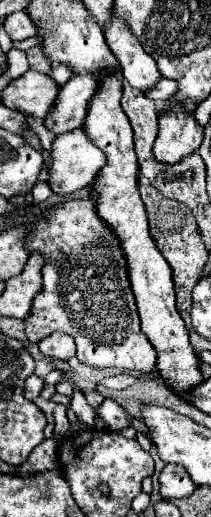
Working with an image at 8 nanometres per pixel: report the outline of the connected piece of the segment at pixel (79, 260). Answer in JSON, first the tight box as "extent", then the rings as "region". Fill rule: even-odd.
{"extent":[20,198,156,372],"region":[[[68,198],[62,204],[54,204],[32,220],[20,222],[26,226],[24,244],[30,252],[40,252],[44,258],[42,290],[34,296],[30,316],[24,318],[24,332],[30,344],[42,342],[54,332],[64,332],[76,342],[76,358],[92,368],[130,368],[140,372],[152,372],[156,366],[156,352],[150,340],[140,330],[140,318],[136,300],[130,288],[128,262],[114,230],[98,216],[96,198]]]}

